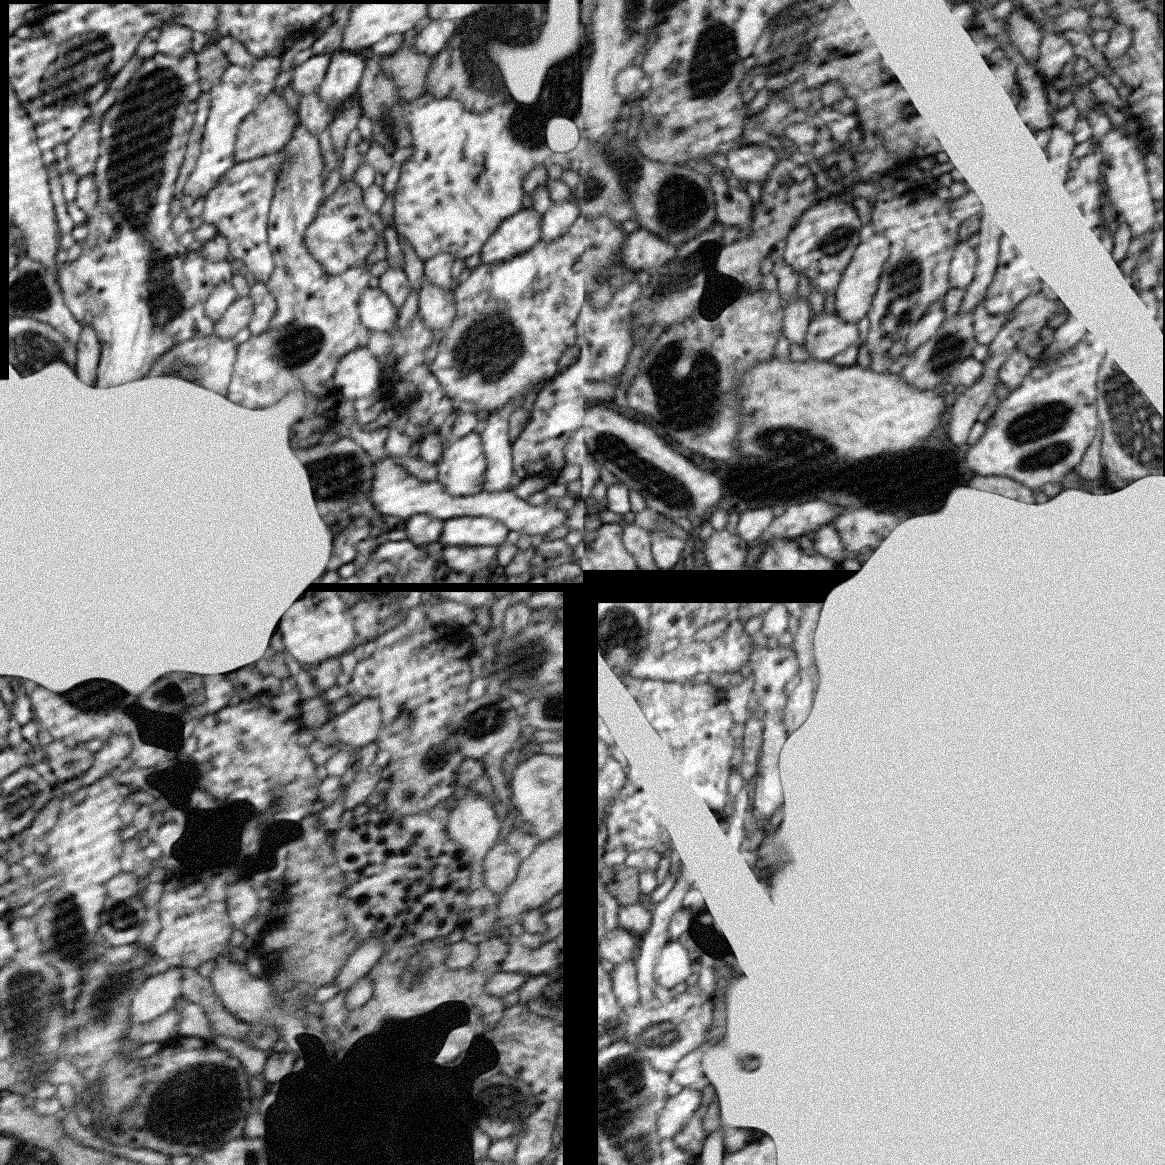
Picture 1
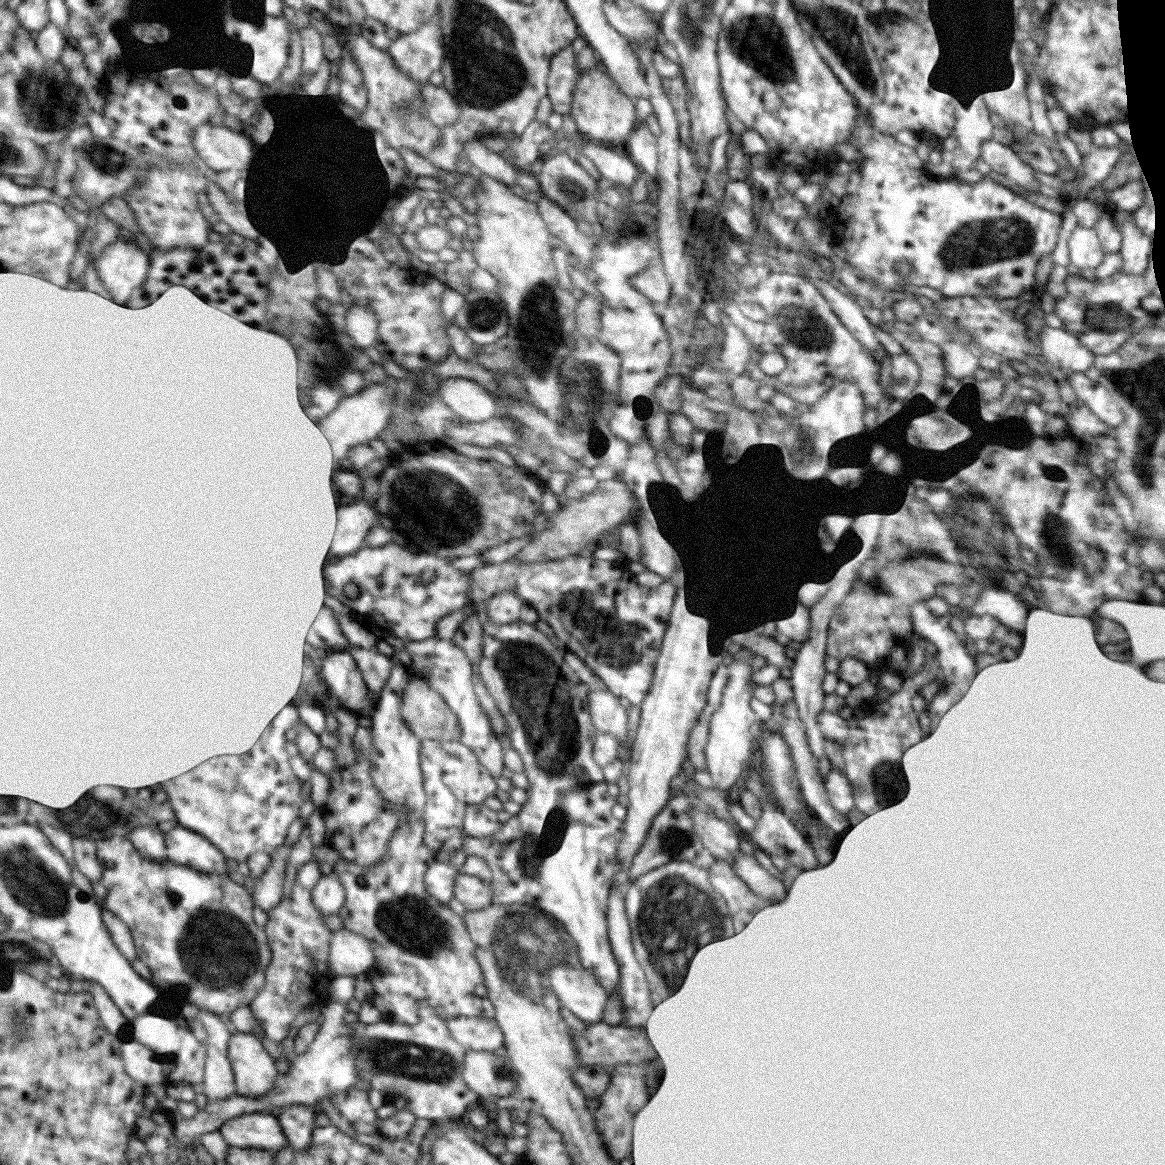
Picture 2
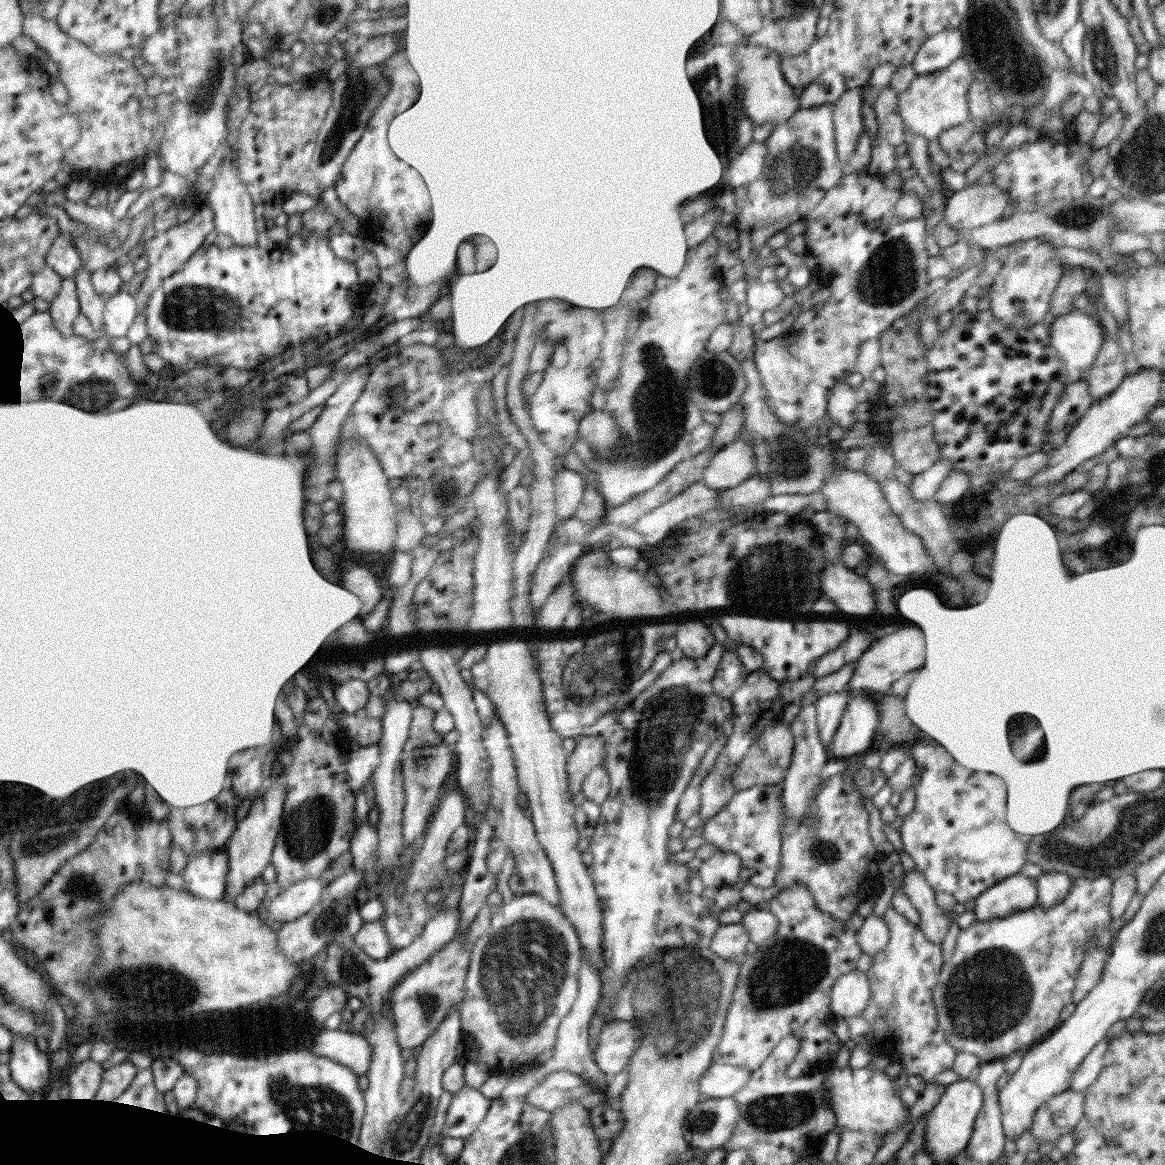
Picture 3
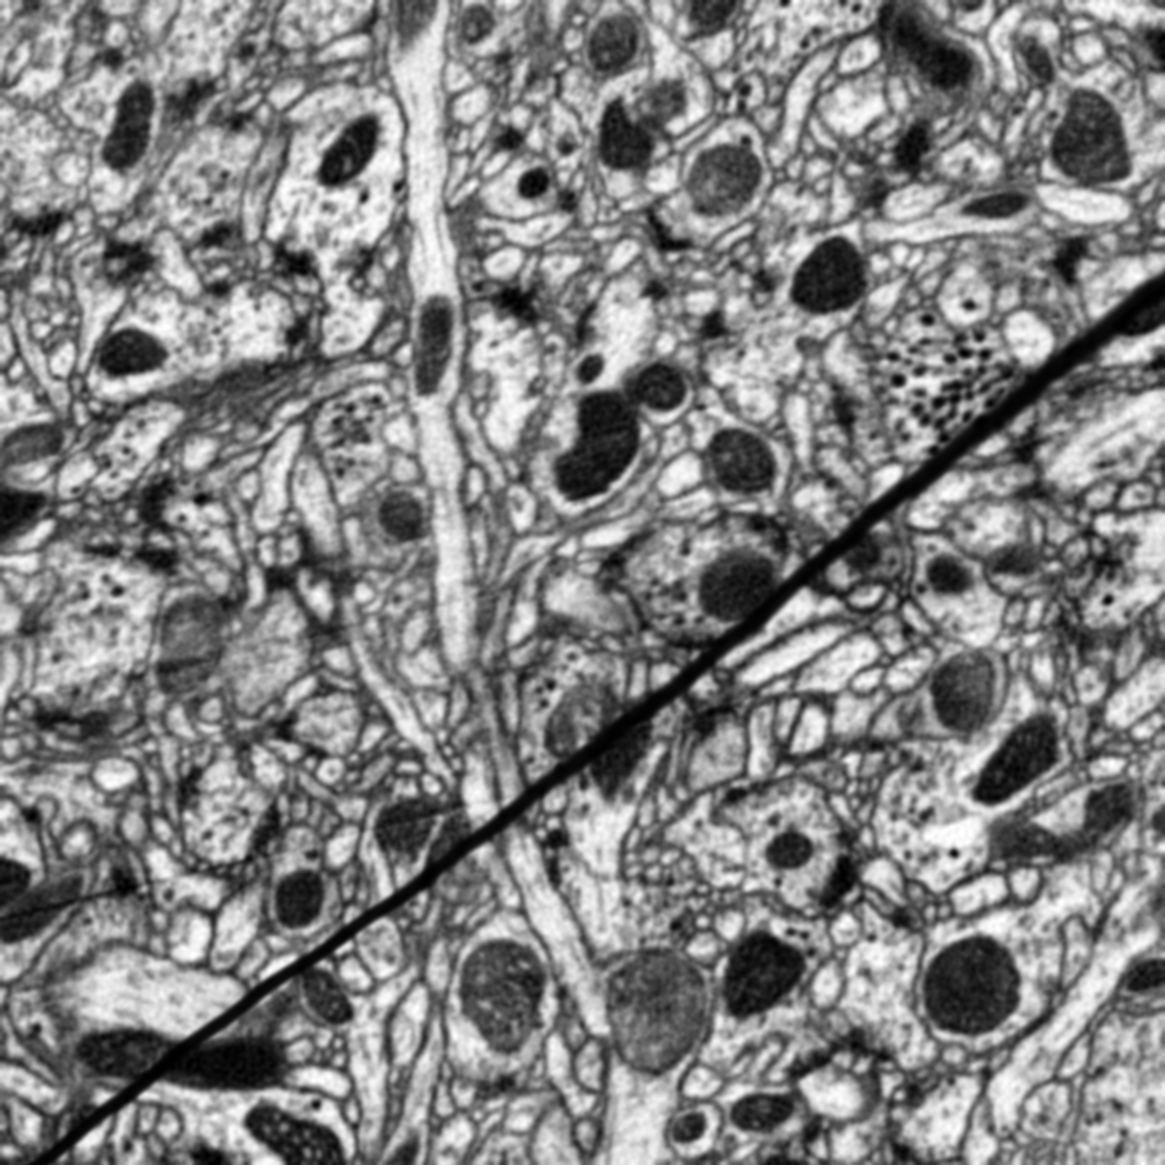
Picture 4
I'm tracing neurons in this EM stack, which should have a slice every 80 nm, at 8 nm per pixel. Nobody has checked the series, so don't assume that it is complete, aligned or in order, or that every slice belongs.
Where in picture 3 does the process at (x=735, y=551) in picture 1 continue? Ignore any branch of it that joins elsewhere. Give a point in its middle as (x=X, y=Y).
(x=84, y=1081)

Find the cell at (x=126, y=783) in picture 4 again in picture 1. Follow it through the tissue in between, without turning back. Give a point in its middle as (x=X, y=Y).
(x=750, y=163)

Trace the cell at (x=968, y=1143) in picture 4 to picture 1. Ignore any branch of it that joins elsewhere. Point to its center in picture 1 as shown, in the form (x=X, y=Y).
(x=500, y=471)

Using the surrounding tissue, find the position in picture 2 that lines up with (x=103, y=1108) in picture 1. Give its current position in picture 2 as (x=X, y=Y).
(x=523, y=501)

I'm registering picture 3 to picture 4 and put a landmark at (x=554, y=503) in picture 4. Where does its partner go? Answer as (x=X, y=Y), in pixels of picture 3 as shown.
(x=597, y=487)

